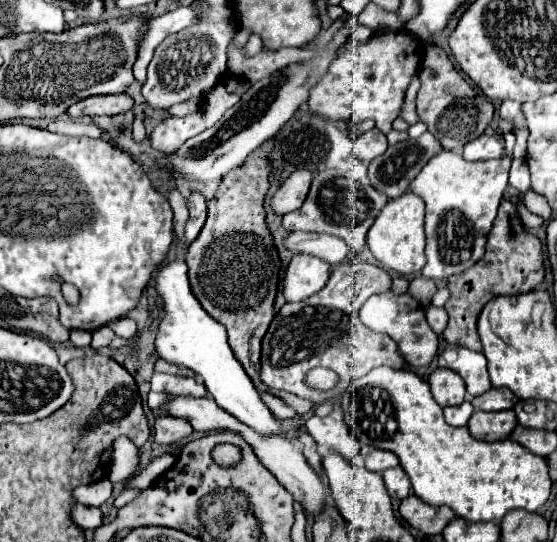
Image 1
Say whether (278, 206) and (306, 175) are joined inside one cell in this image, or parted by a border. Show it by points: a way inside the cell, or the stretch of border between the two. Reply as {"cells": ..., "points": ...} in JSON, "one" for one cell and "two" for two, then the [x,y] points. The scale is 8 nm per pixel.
{"cells":"one","points":[[290,192]]}

